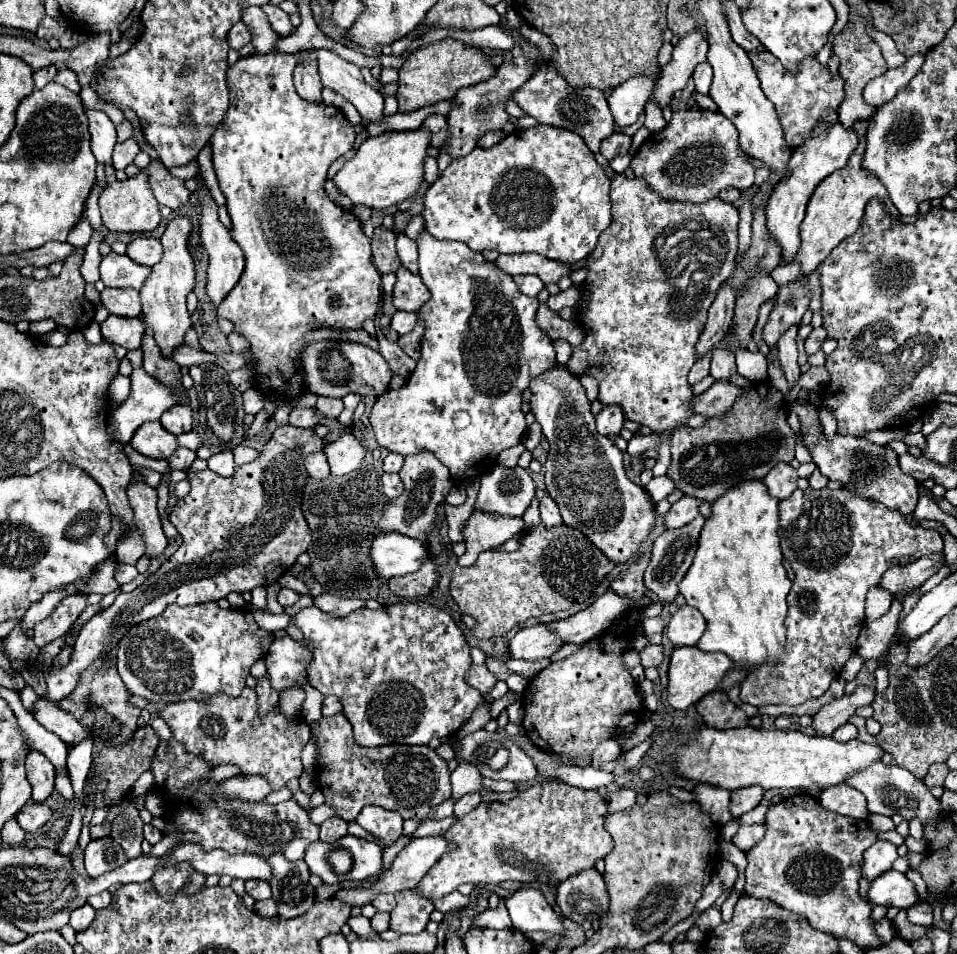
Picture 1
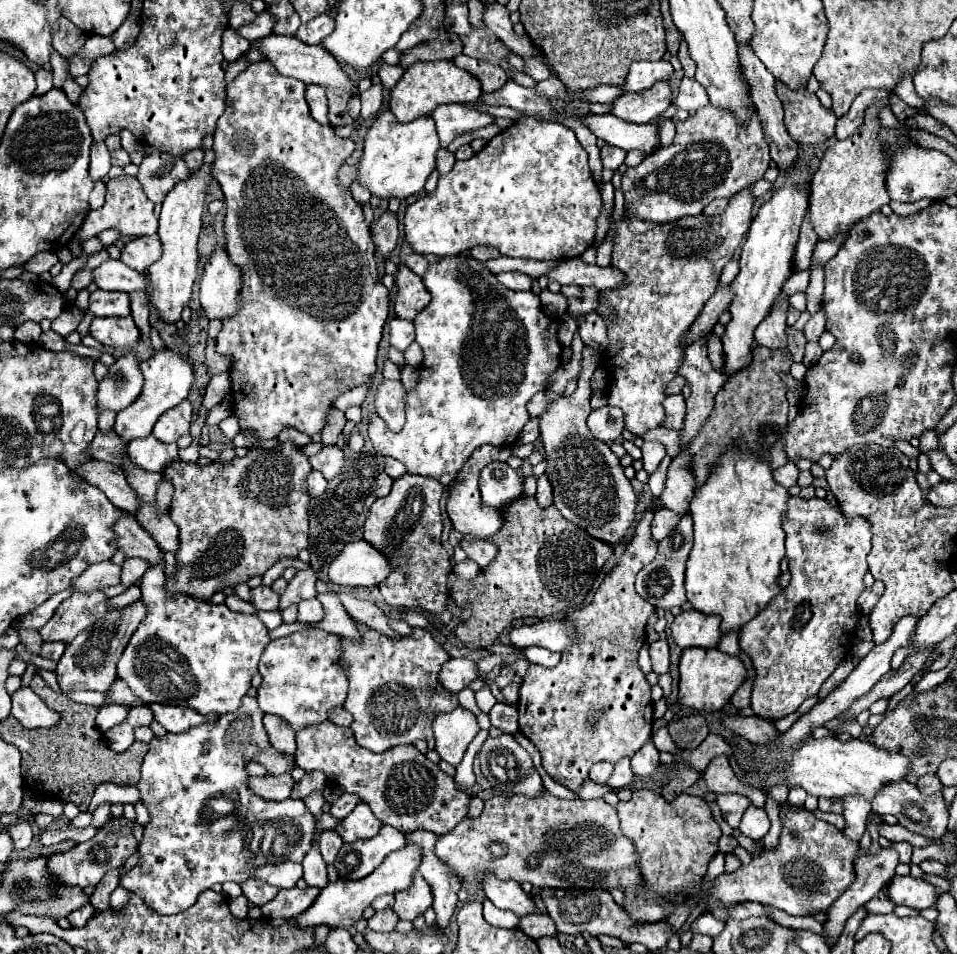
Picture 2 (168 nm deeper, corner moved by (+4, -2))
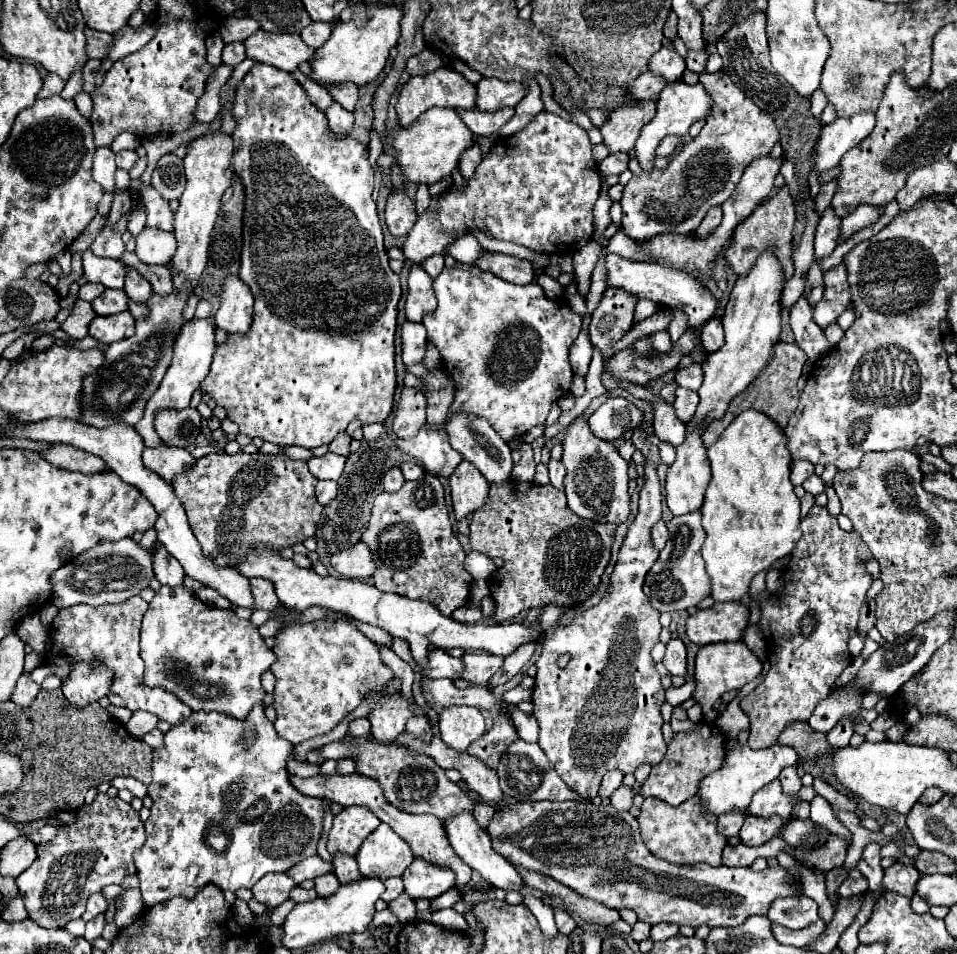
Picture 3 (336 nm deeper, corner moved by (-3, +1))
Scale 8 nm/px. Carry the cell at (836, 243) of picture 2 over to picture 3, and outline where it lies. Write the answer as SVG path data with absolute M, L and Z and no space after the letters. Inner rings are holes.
M860 204L850 216L846 216L842 220L842 236L850 238L854 232L858 232L858 230L874 224L876 220L878 220L876 208L870 206L870 204Z

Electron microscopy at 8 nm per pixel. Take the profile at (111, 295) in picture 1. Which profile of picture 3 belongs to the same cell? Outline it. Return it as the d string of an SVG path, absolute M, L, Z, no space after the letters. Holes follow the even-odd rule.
M108 288L108 290L104 290L102 296L94 298L90 304L98 316L112 316L112 314L128 310L128 296L124 290L110 290Z

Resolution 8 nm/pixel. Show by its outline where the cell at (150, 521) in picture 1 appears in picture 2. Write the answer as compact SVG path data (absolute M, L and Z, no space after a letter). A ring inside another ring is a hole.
M89 461L77 475L101 489L115 507L127 511L129 515L137 515L141 499L133 491L133 487L129 487L125 473L117 465L105 461Z

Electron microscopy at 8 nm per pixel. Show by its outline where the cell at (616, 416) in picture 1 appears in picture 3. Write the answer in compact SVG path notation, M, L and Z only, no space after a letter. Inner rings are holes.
M608 398L590 418L590 430L602 440L622 438L624 432L634 430L642 422L642 412L626 398Z

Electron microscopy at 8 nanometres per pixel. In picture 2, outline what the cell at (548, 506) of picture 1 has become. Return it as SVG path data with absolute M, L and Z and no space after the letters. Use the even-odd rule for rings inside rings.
M541 475L537 479L537 495L535 495L537 503L541 505L541 509L547 509L551 503L553 503L553 495L551 495L551 485L547 481L545 475Z

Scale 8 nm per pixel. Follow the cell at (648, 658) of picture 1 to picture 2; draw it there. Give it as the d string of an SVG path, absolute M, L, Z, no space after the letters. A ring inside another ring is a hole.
M655 641L651 645L651 663L655 673L669 673L669 645L667 641Z

